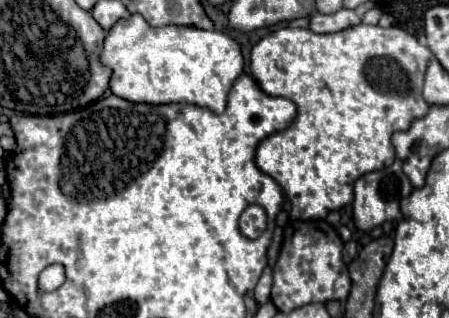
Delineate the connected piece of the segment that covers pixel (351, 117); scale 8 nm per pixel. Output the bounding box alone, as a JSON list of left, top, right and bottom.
[250,23,432,221]

